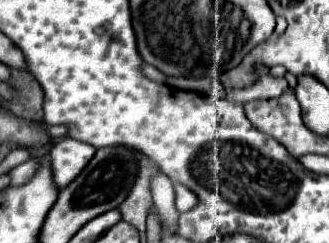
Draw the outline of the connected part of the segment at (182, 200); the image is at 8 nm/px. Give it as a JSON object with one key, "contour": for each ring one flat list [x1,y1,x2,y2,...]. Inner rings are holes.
{"contour":[[174,183,174,193,176,193,176,201,174,203,176,203,176,209,180,213,184,213,184,211,192,209,194,205,198,205,196,193,190,191,190,189,186,189,182,183]]}

